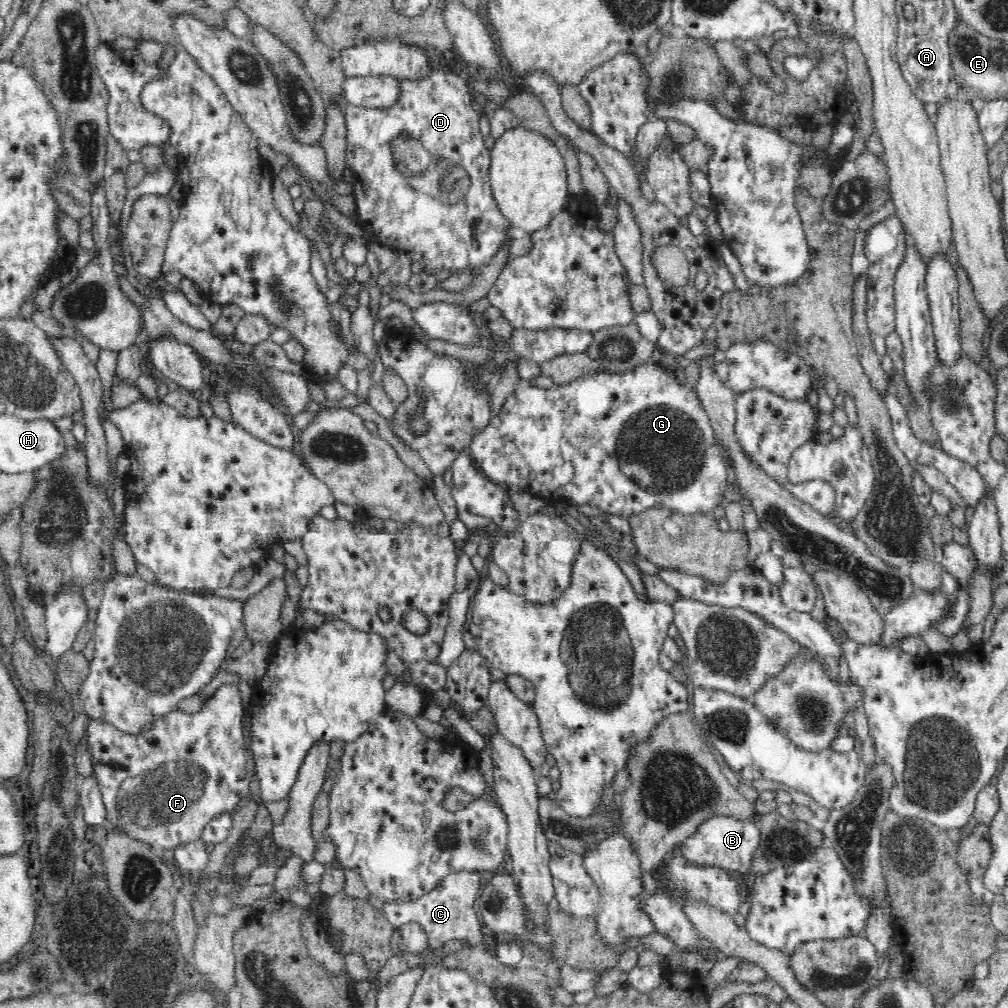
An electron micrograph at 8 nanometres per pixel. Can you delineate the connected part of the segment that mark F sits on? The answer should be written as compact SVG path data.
M222 684L209 698L200 712L190 714L176 710L166 714L164 718L156 720L152 726L142 730L140 734L133 735L120 732L103 720L89 719L88 726L86 726L84 737L86 744L88 744L90 756L92 756L93 778L97 781L107 814L106 826L108 828L113 827L117 832L123 832L123 834L126 834L133 840L145 842L156 855L162 855L164 850L172 850L178 843L187 843L193 840L200 841L201 832L205 824L208 824L216 815L232 812L240 804L240 800L247 798L250 794L250 778L248 778L248 772L246 772L246 750L244 750L244 735L242 734L244 707L242 706L238 684Z

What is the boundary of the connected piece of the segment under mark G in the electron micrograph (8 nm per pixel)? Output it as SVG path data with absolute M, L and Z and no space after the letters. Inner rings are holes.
M656 362L635 366L634 369L624 374L599 371L593 375L581 376L569 383L554 384L551 388L546 389L527 385L518 386L512 395L506 398L500 412L491 419L488 426L471 440L467 448L467 457L483 476L509 491L530 492L542 498L546 504L560 503L561 500L572 500L576 504L592 504L592 506L602 508L608 514L616 514L624 519L628 518L628 515L654 508L680 510L685 514L707 514L718 504L722 504L722 500L724 500L722 494L728 485L725 461L721 458L721 450L713 434L712 425L696 389L686 386L684 381L678 380L678 376L672 370L660 368Z

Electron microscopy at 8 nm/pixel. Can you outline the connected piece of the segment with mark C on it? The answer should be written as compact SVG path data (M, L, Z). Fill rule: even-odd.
M452 871L444 875L432 890L414 898L385 901L381 910L390 924L396 928L410 922L419 924L426 933L429 945L437 951L440 951L442 946L450 940L464 942L469 948L480 947L486 929L482 928L482 922L478 918L475 907L476 899L479 898L478 892L480 892L479 880L476 871Z

